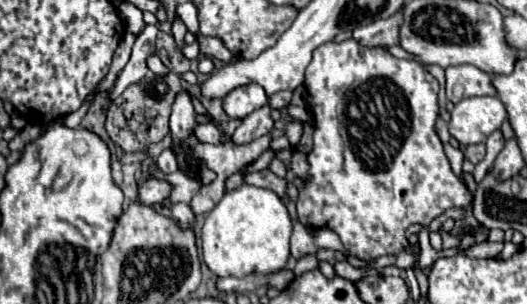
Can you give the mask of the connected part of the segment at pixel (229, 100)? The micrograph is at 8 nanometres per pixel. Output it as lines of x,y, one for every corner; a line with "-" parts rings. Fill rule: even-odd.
250,83
246,87
236,87
224,97
224,111
232,119
244,119
252,111
264,107
268,103
268,95
264,89
256,83

